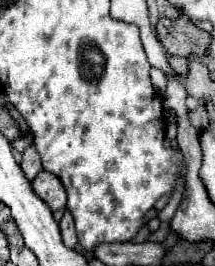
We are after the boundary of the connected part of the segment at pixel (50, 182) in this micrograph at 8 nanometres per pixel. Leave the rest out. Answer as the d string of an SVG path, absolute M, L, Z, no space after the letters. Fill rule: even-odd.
M47 170L39 172L37 178L31 182L35 194L47 202L47 206L55 212L55 210L61 210L65 208L67 204L67 194L65 194L65 188L61 184L61 180L55 176L55 174L49 174Z

